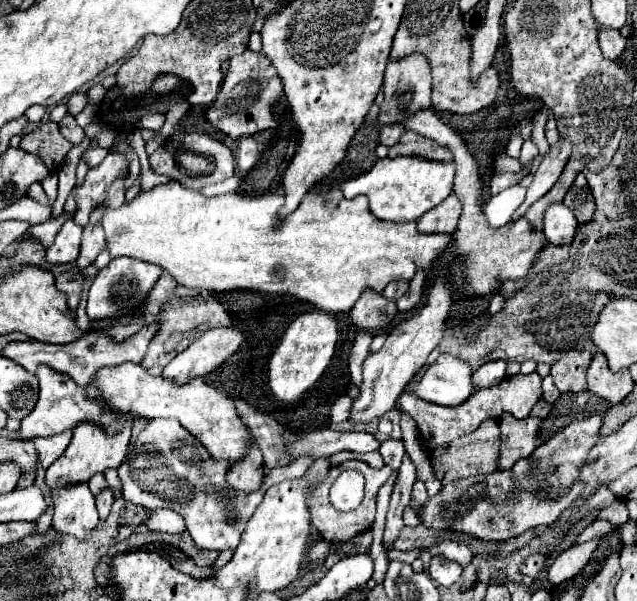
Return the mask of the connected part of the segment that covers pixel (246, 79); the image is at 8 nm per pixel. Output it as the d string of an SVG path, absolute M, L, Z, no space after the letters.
M247 49L245 53L231 59L219 95L207 111L207 121L215 129L223 131L233 139L241 135L253 135L257 131L279 125L279 119L275 117L273 109L281 99L283 99L283 83L275 67L271 65L271 59L265 57L263 53L253 53Z

